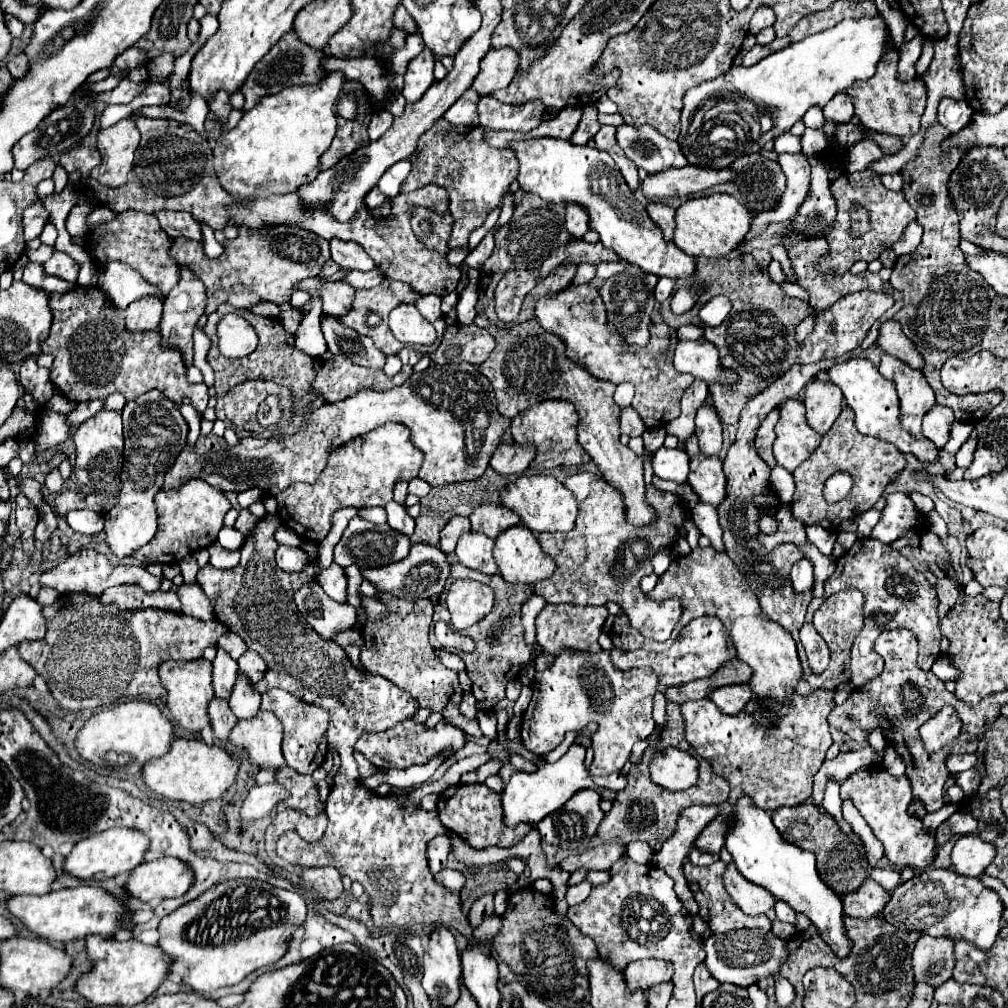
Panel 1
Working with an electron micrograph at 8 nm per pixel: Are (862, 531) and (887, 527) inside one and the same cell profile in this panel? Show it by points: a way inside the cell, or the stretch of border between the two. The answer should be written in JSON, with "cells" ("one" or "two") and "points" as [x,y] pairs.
{"cells":"two","points":[[870,538],[873,527],[875,527],[875,525],[879,523],[879,519],[881,519],[882,511]]}

